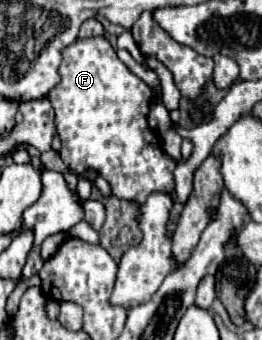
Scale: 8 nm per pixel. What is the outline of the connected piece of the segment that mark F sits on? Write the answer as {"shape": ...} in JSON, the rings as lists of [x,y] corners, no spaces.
{"shape":[[[90,37],[78,39],[74,45],[62,51],[60,65],[62,81],[48,93],[48,99],[56,113],[56,129],[62,141],[60,159],[74,171],[84,173],[94,169],[102,175],[110,187],[112,195],[118,199],[134,201],[136,205],[144,205],[150,193],[174,193],[174,169],[176,161],[166,155],[160,147],[160,135],[150,129],[148,113],[150,113],[150,87],[136,77],[118,57],[106,37]]]}

